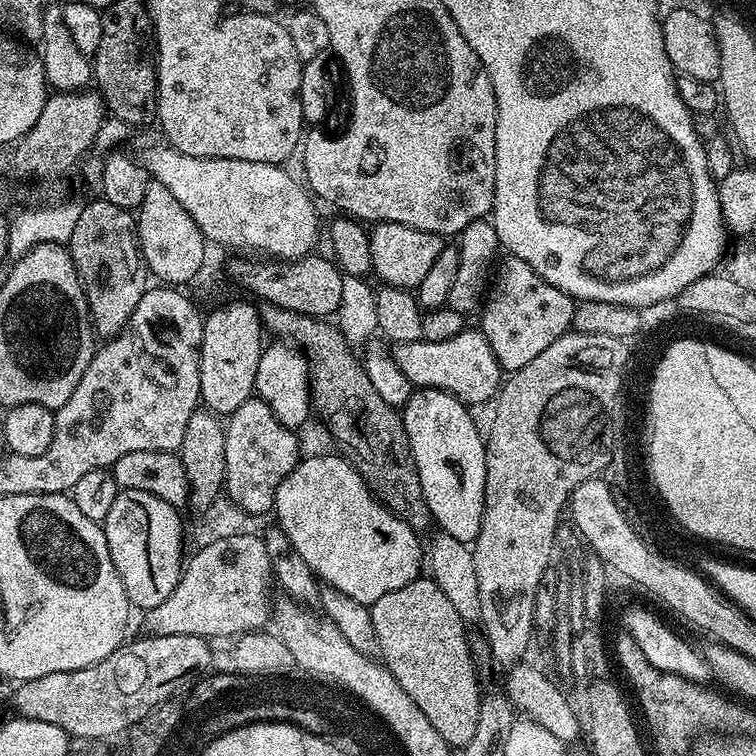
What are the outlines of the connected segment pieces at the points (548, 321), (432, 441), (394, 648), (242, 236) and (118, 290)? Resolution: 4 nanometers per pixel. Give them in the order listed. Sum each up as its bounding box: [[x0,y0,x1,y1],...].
[[478,255,576,374],[402,388,486,545],[370,578,482,750],[140,144,317,261],[66,198,150,338]]

